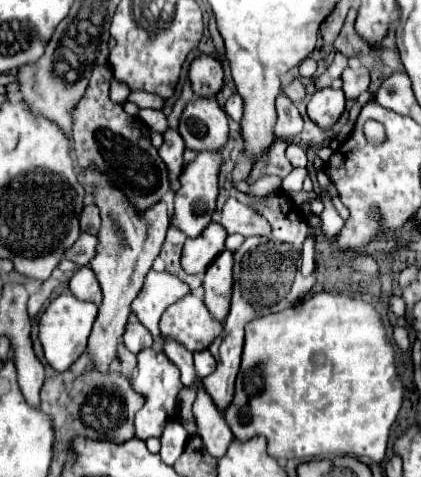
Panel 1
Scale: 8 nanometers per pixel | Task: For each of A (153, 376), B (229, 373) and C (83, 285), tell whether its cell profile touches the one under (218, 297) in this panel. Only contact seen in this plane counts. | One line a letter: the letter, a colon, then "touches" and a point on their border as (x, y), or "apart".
A: apart
B: touches (231, 287)
C: apart

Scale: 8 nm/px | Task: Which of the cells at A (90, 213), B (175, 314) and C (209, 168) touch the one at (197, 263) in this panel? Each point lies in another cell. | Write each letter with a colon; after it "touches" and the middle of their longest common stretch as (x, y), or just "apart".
A: apart
B: apart
C: touches (201, 232)

